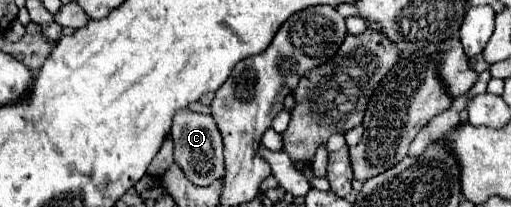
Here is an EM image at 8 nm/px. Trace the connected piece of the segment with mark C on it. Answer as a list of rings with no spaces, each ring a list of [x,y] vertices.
[[[181,111],[173,119],[171,137],[175,139],[175,163],[195,185],[209,185],[223,173],[223,141],[219,127],[211,115]]]

